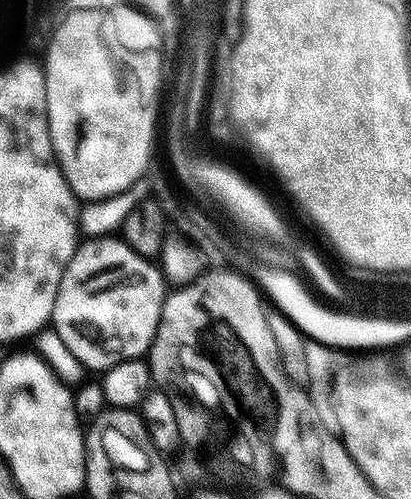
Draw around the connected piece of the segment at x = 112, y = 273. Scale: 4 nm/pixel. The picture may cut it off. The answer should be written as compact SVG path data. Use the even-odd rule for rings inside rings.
M119 236L88 237L80 241L75 255L69 260L57 288L57 300L51 313L51 322L57 336L65 340L65 348L77 356L88 371L105 372L111 366L127 362L130 358L142 359L143 353L155 345L155 333L161 320L165 297L165 279L162 269L152 259L141 255Z

